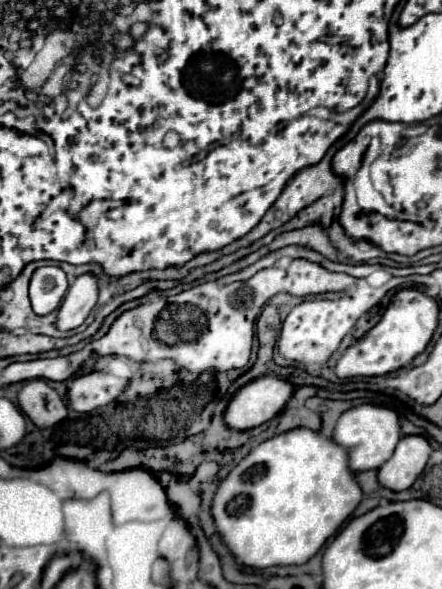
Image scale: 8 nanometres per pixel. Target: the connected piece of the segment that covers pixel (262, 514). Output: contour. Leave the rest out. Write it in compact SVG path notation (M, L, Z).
M295 428L295 430L289 430L289 432L283 432L283 434L277 434L265 442L261 442L257 448L253 448L231 472L227 478L221 480L217 492L215 492L215 498L213 498L213 508L211 508L211 514L213 514L213 520L215 520L215 526L217 526L217 532L221 534L223 542L227 544L227 548L233 552L233 556L247 564L247 566L253 566L253 568L269 568L269 566L289 566L289 564L303 564L307 562L313 554L317 554L317 550L327 542L327 538L331 538L339 528L341 524L351 516L351 512L357 508L357 504L361 502L361 488L355 480L355 474L351 474L351 468L347 466L347 450L343 450L343 446L339 446L333 438L325 438L321 436L319 432L315 430L309 430L309 428Z

